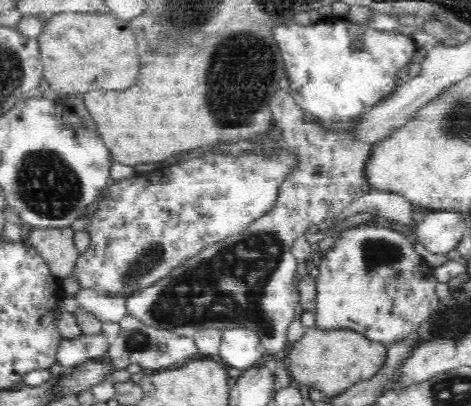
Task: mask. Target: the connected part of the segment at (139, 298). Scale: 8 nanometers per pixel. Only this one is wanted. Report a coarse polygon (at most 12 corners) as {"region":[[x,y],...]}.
{"region":[[271,98],[299,165],[246,231],[133,293],[127,314],[194,337],[247,327],[285,351],[291,249],[371,187],[371,144]]}

